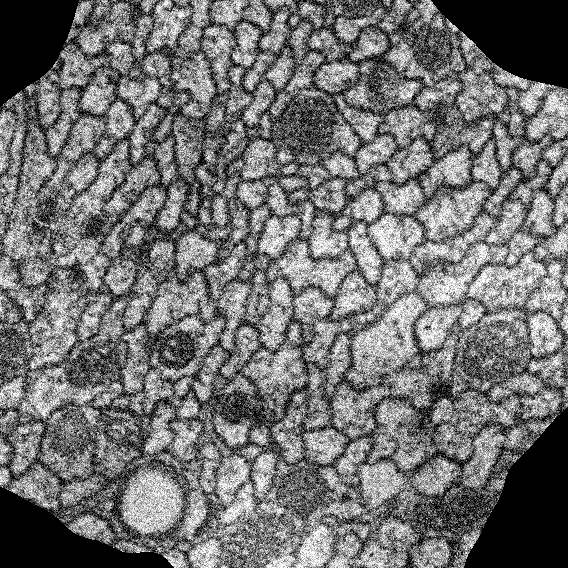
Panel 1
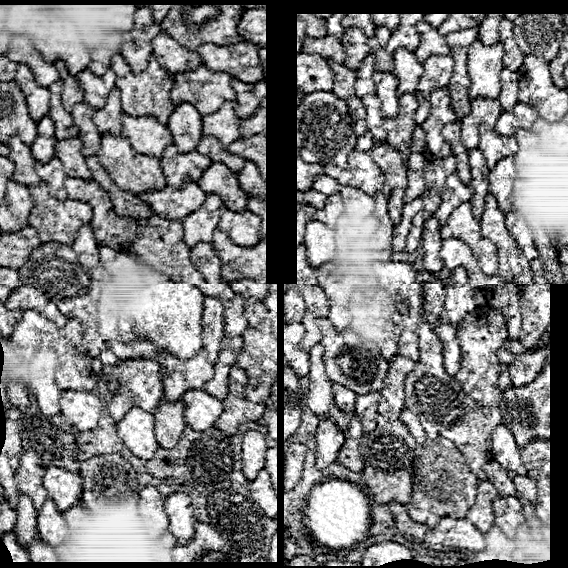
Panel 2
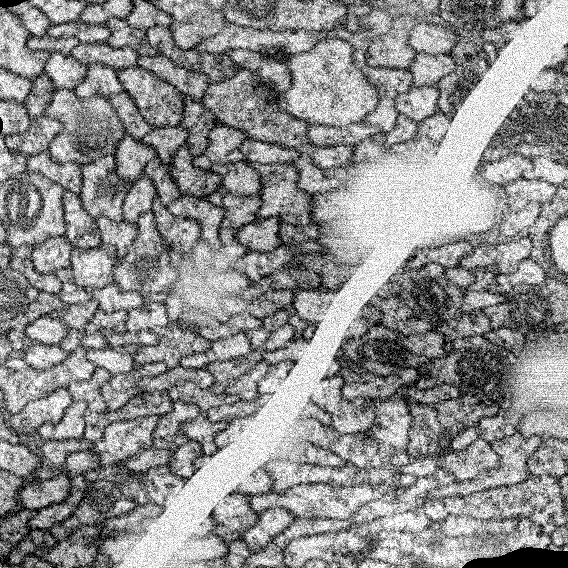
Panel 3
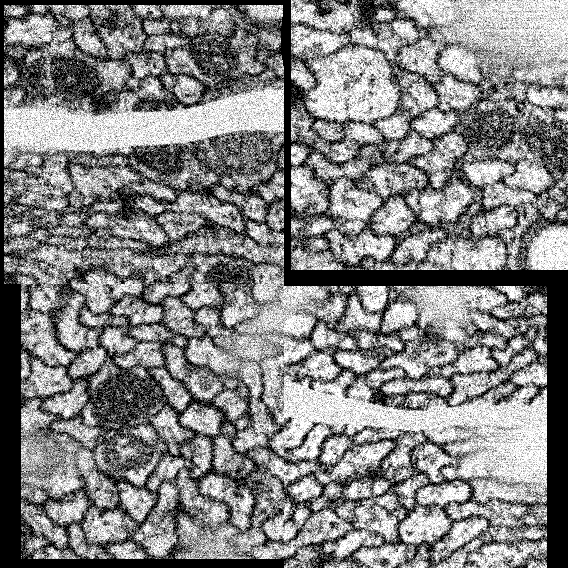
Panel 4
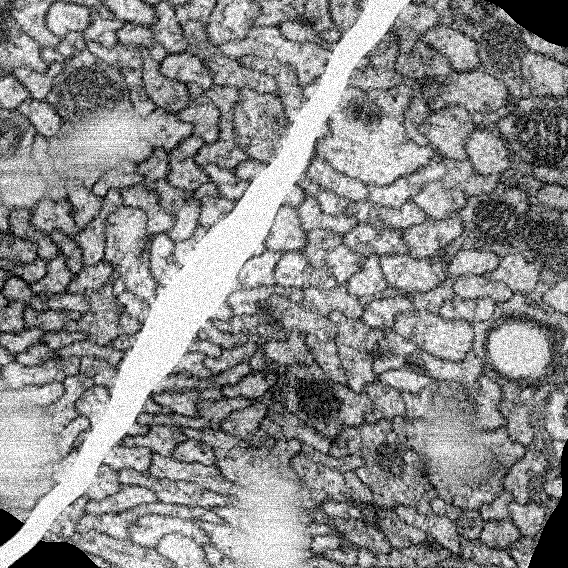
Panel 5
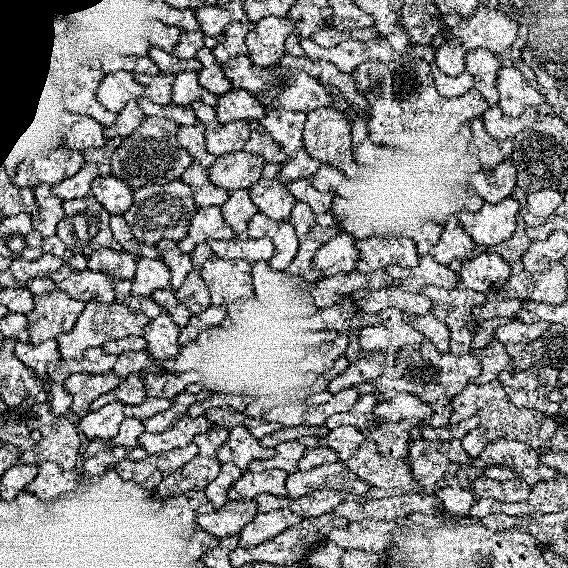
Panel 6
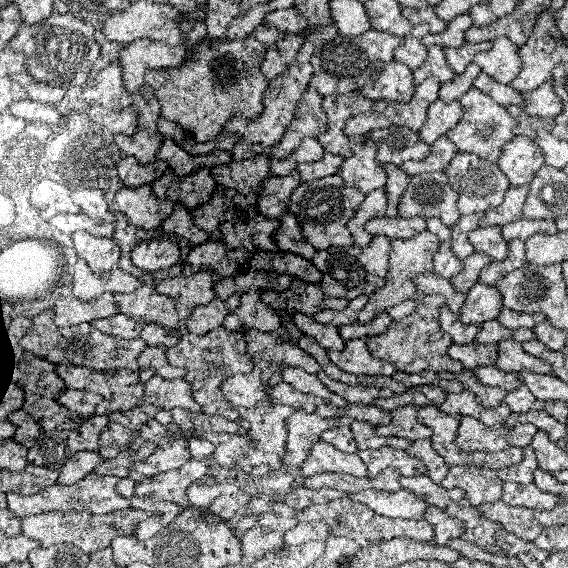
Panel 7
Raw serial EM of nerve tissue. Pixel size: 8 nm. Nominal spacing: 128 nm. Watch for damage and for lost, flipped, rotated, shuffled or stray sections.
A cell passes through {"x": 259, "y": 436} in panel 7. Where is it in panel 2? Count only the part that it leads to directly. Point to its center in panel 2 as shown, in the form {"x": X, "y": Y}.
{"x": 458, "y": 301}

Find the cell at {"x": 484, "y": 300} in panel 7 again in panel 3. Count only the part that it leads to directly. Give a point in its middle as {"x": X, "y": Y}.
{"x": 114, "y": 322}

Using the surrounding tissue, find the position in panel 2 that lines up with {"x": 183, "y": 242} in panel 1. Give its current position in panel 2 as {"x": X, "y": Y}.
{"x": 411, "y": 273}

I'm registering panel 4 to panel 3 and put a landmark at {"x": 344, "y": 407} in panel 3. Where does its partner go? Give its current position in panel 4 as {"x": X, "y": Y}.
{"x": 10, "y": 156}

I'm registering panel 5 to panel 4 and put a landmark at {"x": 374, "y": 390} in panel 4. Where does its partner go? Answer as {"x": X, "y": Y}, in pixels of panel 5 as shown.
{"x": 53, "y": 350}

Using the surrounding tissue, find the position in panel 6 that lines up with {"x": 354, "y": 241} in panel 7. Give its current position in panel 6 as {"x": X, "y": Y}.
{"x": 287, "y": 261}

